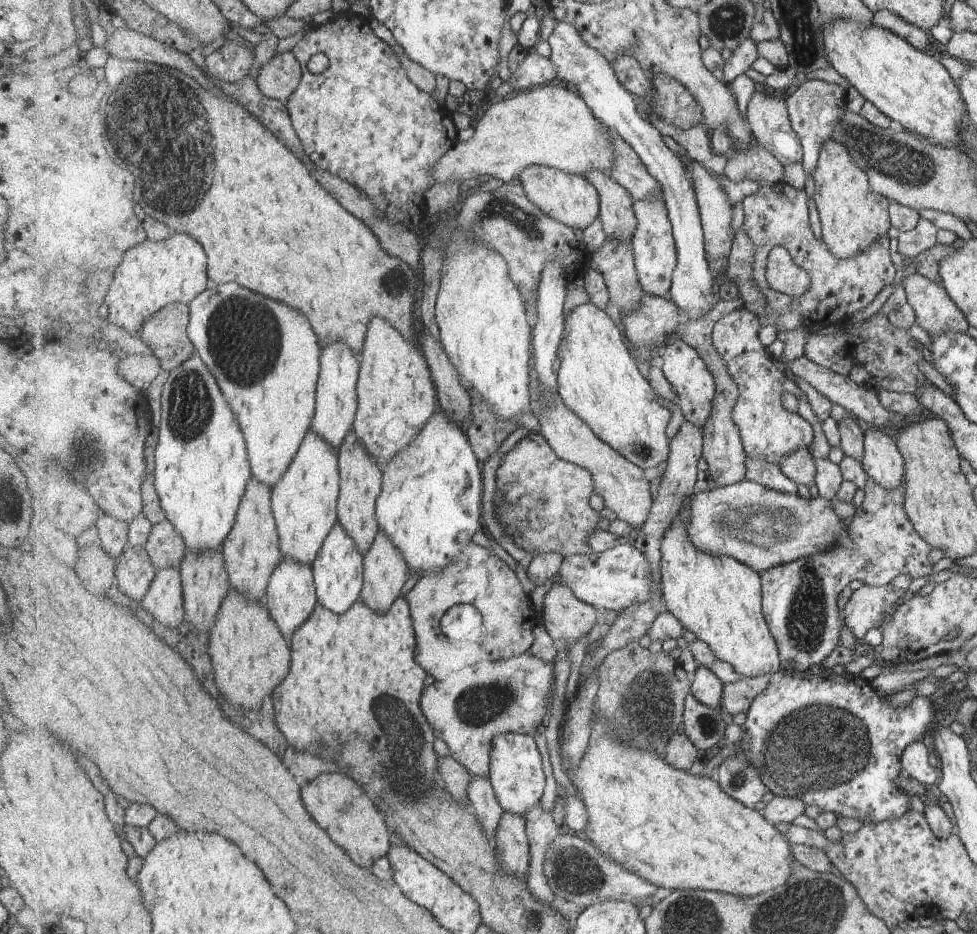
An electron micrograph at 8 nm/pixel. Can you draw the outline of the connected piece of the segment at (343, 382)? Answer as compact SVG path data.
M343 339L337 344L333 342L331 346L325 348L323 356L321 356L320 379L316 392L316 415L312 429L318 432L322 437L325 437L337 450L348 432L353 430L355 417L358 409L358 380L360 378L360 358L356 352Z

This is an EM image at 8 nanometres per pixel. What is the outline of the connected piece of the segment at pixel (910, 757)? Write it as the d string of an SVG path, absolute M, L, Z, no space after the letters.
M921 740L909 743L901 755L901 768L921 785L933 784L937 780L937 774L927 762L927 756L927 748Z

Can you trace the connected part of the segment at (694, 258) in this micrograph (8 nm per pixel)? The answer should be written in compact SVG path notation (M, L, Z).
M556 18L556 26L546 42L550 48L549 60L557 70L559 79L574 83L578 94L592 109L595 117L605 126L619 132L625 140L639 154L651 176L662 188L669 218L673 224L673 234L678 250L678 266L672 279L670 291L672 301L687 312L690 318L697 320L711 312L720 302L717 282L712 276L708 262L700 205L696 196L694 182L689 178L686 167L663 140L661 132L652 126L647 119L637 112L635 97L627 91L618 80L614 67L607 62L607 58L584 42L579 29L569 22L561 22Z

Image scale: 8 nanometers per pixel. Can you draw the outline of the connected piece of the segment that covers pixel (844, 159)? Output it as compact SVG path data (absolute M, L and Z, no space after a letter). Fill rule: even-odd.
M829 139L821 148L815 170L815 202L822 223L823 242L839 260L849 260L867 252L881 236L885 236L891 218L887 218L887 198L872 191L869 176L857 166L845 144Z

